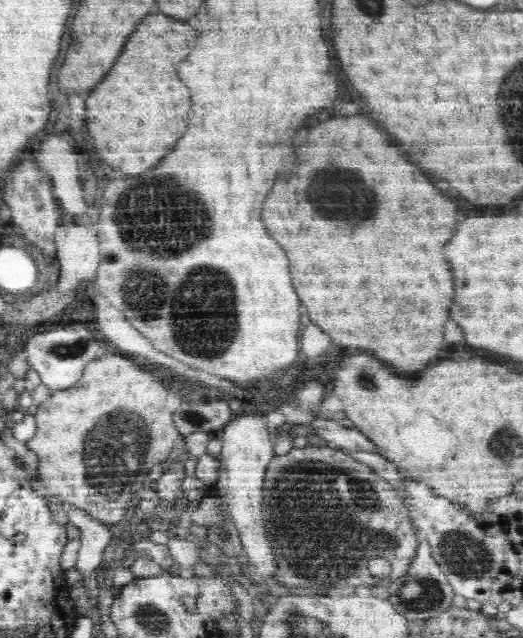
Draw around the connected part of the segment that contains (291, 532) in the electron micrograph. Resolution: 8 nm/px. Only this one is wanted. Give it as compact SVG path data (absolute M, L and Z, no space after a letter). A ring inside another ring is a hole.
M311 444L301 449L293 446L290 452L275 456L268 463L263 478L264 524L272 538L276 538L276 554L280 554L280 560L276 560L278 581L282 586L324 588L325 593L332 588L340 590L356 586L387 585L408 574L421 541L415 533L410 509L400 497L400 490L396 490L396 486L388 482L388 478L378 478L376 473L366 466L345 450ZM372 544L376 544L372 554L381 555L390 563L390 574L386 578L374 578L368 569L368 556L372 556L368 548L372 548Z

